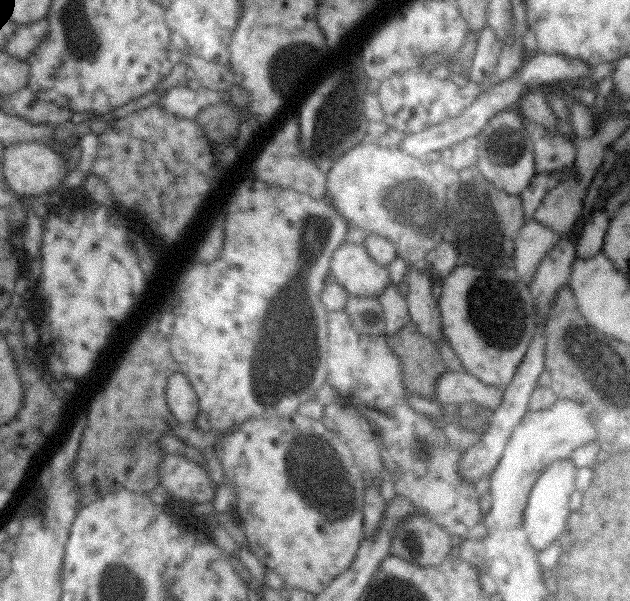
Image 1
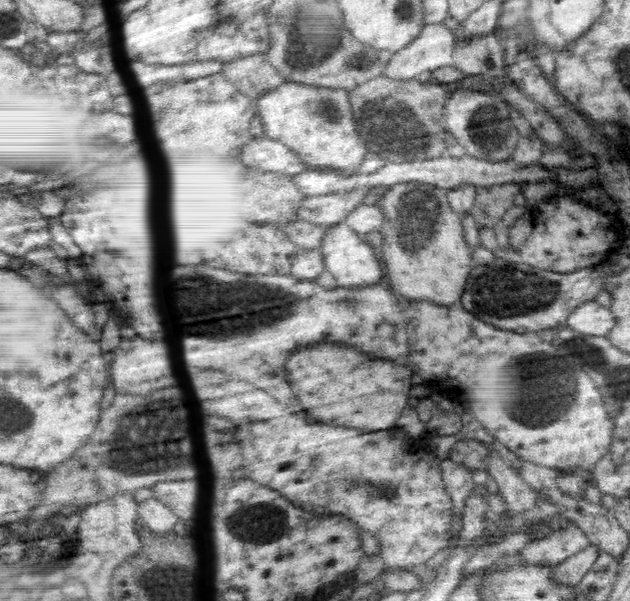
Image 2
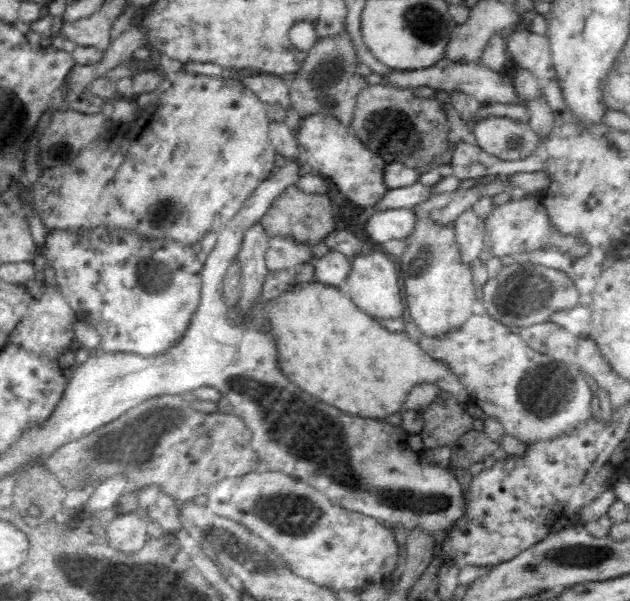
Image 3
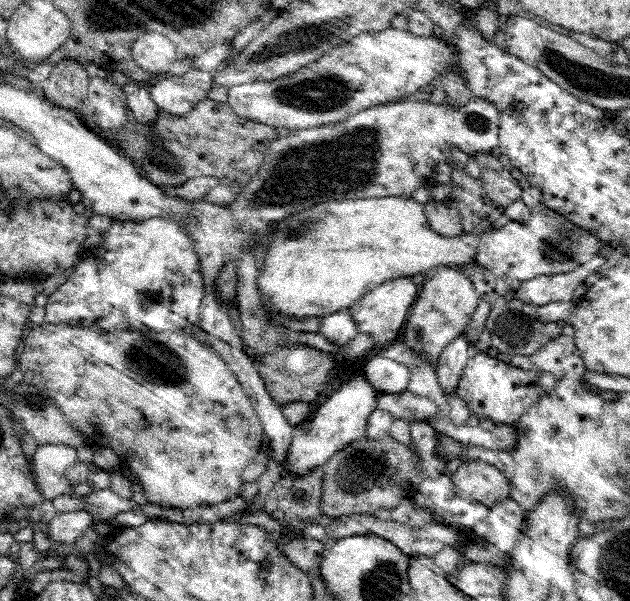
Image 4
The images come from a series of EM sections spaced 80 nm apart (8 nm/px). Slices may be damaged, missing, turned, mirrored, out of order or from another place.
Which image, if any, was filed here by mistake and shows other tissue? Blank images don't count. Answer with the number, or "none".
none

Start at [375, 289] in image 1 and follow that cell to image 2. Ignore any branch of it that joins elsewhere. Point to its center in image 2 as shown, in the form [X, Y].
[354, 265]

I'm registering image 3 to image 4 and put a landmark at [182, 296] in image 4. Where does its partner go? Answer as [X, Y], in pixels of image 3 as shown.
[184, 285]

